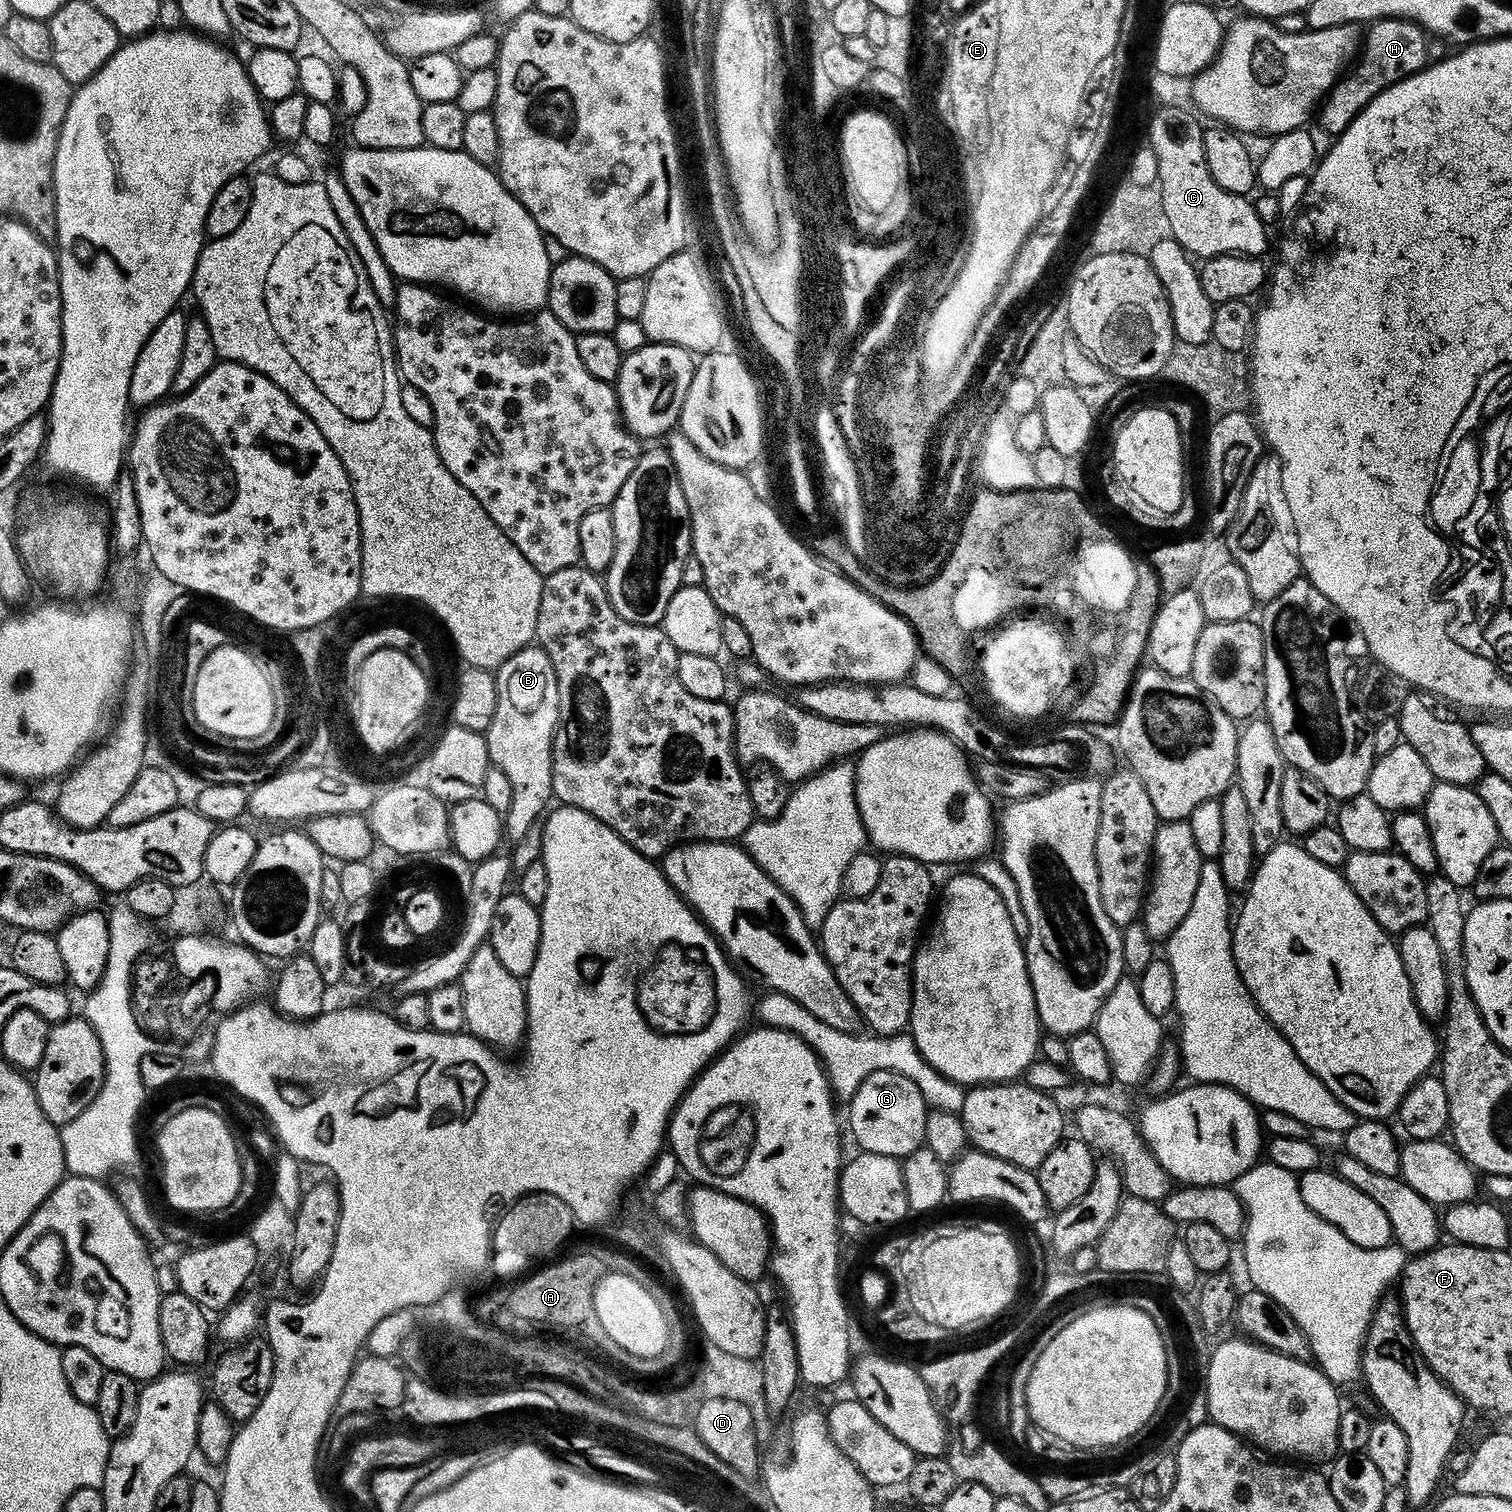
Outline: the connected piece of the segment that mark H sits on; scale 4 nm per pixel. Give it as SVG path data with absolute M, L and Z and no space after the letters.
M1378 20L1367 25L1362 51L1351 65L1350 71L1336 81L1326 97L1326 102L1319 105L1318 123L1330 133L1342 133L1350 126L1353 118L1364 111L1366 105L1371 104L1374 97L1381 96L1399 80L1421 72L1426 67L1424 39L1424 29L1409 20Z

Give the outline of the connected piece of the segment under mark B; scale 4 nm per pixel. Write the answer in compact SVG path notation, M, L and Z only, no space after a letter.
M529 646L518 650L500 667L495 669L496 705L494 718L486 733L488 741L488 759L491 767L502 770L510 782L514 802L510 802L510 810L503 813L502 832L509 841L515 842L530 830L545 815L548 803L553 803L552 794L552 739L556 736L556 723L560 721L558 706L558 678L554 674L554 666L550 658L539 646Z

